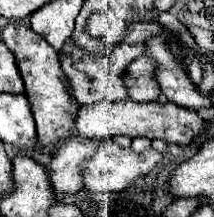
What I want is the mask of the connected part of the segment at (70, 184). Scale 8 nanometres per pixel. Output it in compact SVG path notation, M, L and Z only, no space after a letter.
M72 138L68 144L64 144L52 158L52 162L46 166L46 174L50 178L50 188L54 196L64 194L76 194L82 188L82 176L80 166L82 162L94 154L94 150L104 140L76 140Z

